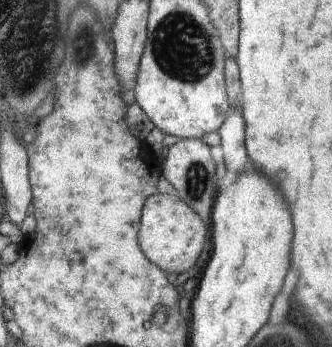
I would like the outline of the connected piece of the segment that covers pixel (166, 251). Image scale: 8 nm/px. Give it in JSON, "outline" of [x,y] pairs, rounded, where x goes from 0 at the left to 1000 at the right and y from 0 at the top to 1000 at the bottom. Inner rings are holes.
{"outline":[[[479,556],[437,579],[425,611],[422,715],[461,761],[488,761],[497,784],[542,793],[572,778],[608,732],[623,669],[614,634],[533,559]]]}

